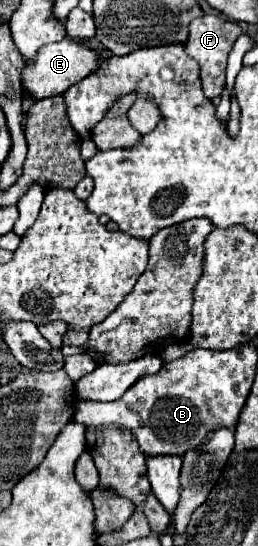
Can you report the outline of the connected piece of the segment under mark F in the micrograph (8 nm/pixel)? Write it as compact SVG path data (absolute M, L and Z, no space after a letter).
M203 16L189 24L189 38L185 42L185 52L199 62L199 78L203 86L203 94L207 98L217 98L221 94L221 88L225 84L225 66L227 66L227 54L231 52L233 42L241 34L241 26L237 22L221 22L217 16Z

